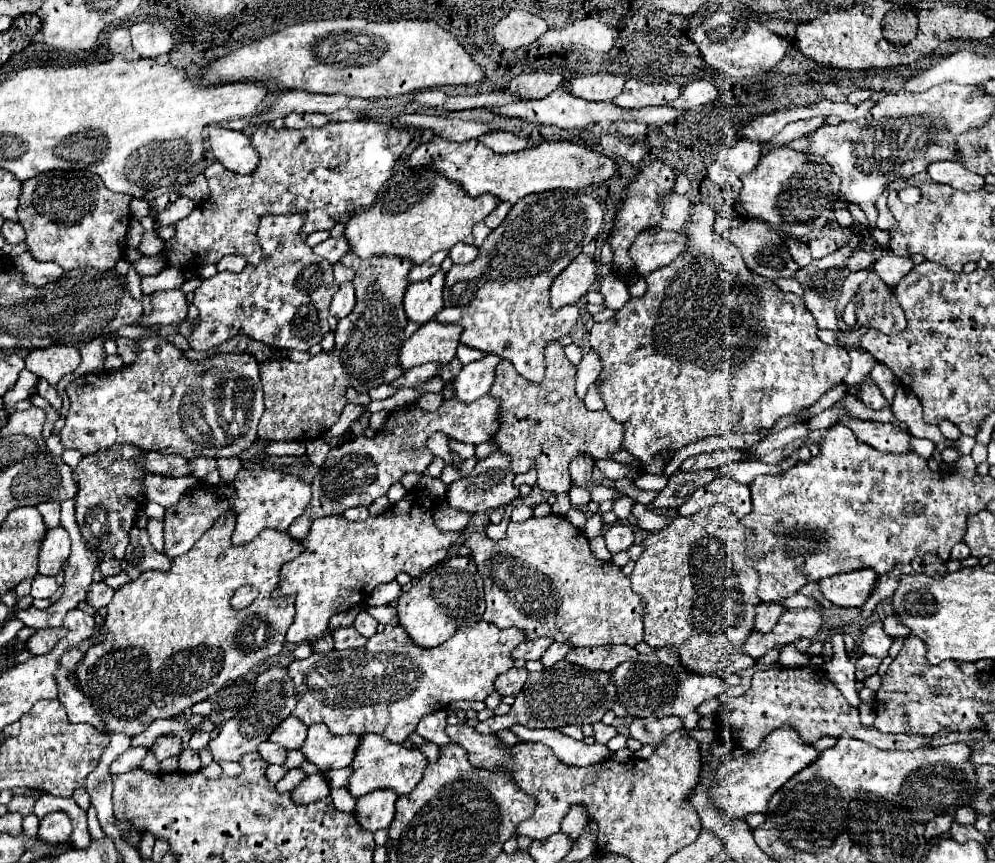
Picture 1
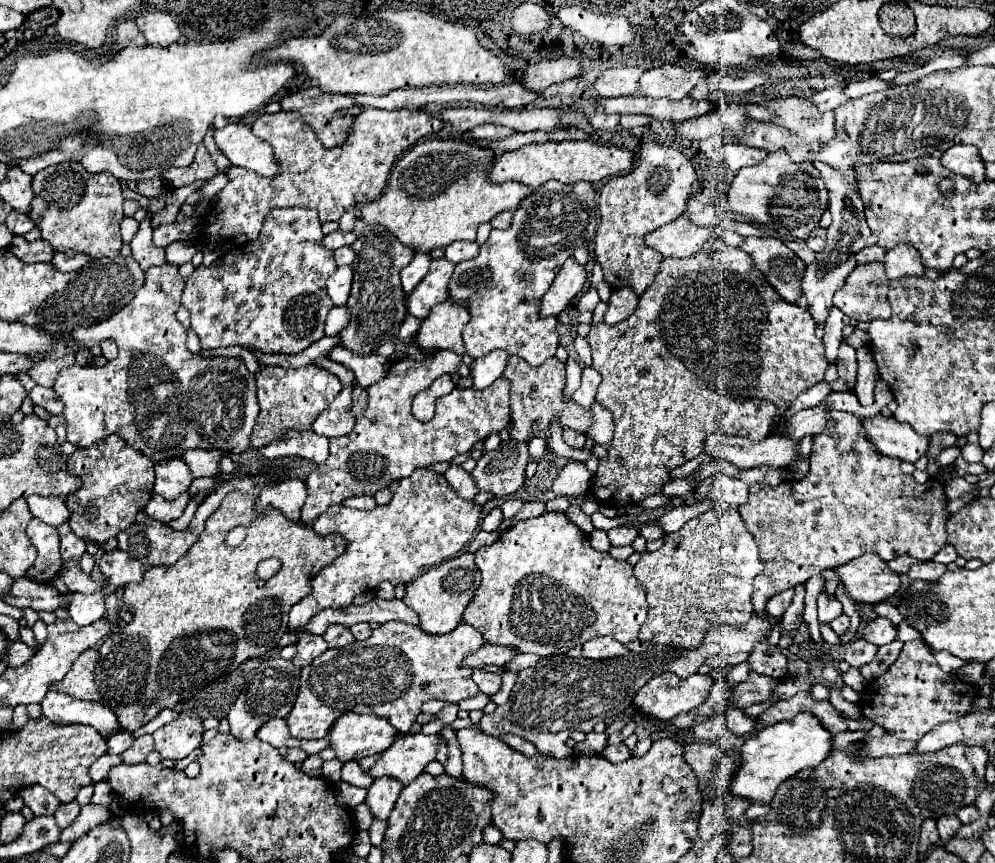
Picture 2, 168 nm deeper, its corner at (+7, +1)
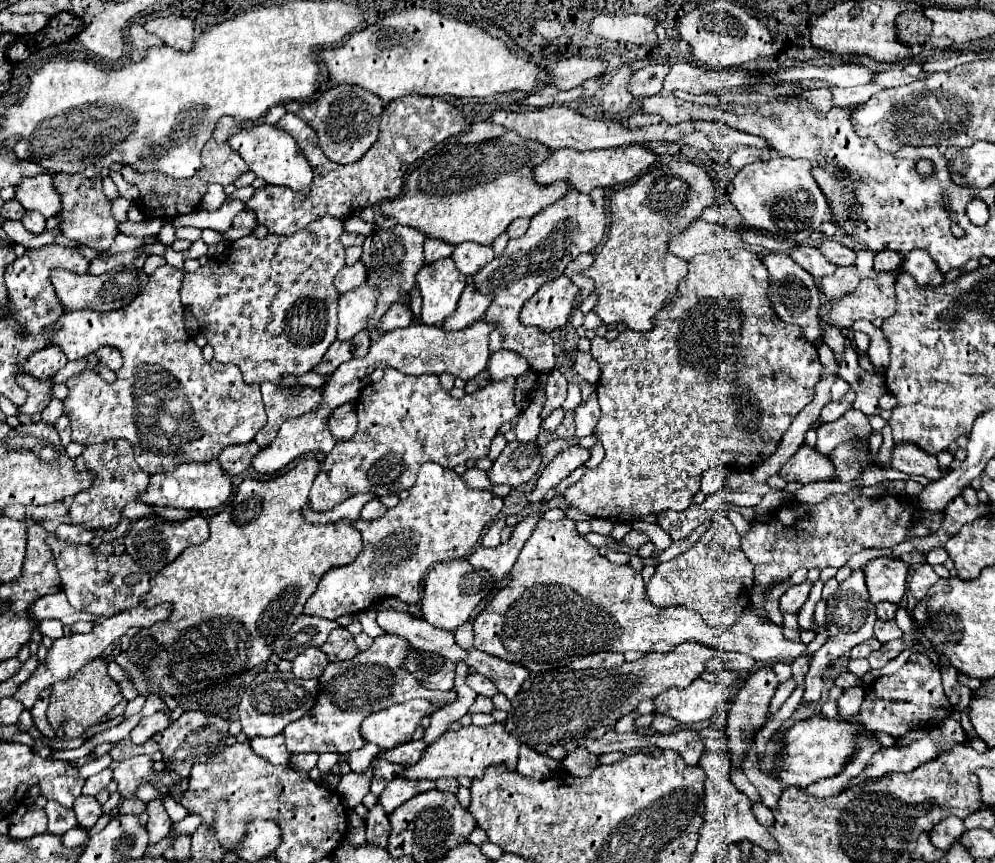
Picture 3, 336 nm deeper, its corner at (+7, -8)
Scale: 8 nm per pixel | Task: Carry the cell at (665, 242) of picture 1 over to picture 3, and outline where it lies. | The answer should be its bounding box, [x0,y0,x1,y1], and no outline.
[670,219,746,261]

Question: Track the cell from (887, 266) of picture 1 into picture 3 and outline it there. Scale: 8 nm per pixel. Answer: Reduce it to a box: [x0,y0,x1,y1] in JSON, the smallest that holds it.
[902,249,944,285]

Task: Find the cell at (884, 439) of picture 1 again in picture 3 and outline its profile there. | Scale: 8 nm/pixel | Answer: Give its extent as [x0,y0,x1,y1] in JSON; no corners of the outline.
[892,443,950,481]

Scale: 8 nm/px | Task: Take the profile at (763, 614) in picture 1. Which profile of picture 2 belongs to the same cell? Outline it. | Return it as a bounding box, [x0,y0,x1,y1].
[766,590,794,618]

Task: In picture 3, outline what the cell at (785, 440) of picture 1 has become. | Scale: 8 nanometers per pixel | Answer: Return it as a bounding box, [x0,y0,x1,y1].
[820,391,854,423]

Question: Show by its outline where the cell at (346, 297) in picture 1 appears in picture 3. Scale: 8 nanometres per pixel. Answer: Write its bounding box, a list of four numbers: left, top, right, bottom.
[334,261,366,293]

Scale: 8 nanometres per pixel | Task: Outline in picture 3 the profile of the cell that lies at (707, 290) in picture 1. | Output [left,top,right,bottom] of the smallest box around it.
[564,249,820,521]

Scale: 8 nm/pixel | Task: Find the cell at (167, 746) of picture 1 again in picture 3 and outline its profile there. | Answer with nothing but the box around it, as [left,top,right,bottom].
[154,711,230,779]

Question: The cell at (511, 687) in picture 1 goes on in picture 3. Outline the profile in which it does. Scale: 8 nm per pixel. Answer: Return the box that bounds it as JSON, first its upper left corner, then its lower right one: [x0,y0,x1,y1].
[466,673,498,697]

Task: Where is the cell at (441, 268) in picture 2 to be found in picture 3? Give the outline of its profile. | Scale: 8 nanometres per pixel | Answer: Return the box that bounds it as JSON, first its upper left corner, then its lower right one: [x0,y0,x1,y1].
[416,257,466,325]

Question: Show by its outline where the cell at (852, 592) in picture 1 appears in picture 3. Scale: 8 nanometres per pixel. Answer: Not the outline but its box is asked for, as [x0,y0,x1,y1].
[866,557,908,603]

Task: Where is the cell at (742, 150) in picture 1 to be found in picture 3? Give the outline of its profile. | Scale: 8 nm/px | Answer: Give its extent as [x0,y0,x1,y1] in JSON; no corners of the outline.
[730,147,774,169]

